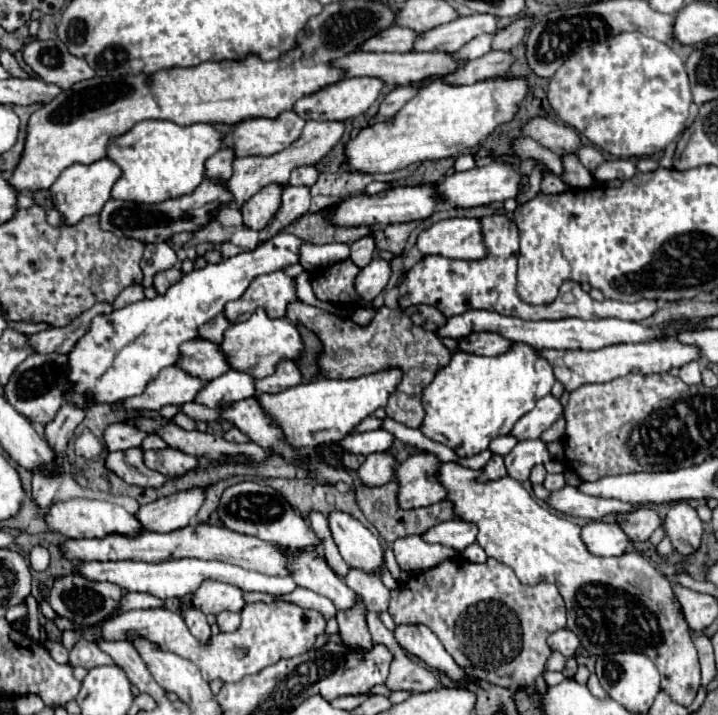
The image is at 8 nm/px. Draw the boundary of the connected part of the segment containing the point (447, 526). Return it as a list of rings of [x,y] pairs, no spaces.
[[[451,519],[447,523],[439,523],[431,527],[427,533],[423,533],[423,539],[429,543],[441,543],[447,547],[453,547],[457,551],[463,551],[471,543],[475,543],[479,529],[475,523],[467,523],[463,519]]]

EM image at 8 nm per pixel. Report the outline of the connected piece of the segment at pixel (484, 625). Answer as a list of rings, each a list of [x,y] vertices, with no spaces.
[[[463,557],[445,559],[439,565],[409,575],[405,583],[391,589],[389,613],[395,623],[423,623],[427,625],[443,643],[445,651],[455,659],[463,671],[477,679],[479,683],[491,683],[501,687],[531,687],[535,679],[543,673],[545,663],[551,655],[547,637],[557,629],[565,627],[565,603],[557,587],[551,583],[539,583],[527,587],[519,583],[511,567],[495,559],[485,563],[471,563]]]

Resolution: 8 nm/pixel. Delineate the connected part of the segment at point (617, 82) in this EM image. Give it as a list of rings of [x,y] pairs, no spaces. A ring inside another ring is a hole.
[[[635,31],[571,55],[551,77],[547,99],[563,123],[585,135],[599,149],[617,157],[651,157],[663,151],[683,131],[691,105],[691,89],[679,55],[665,43]]]

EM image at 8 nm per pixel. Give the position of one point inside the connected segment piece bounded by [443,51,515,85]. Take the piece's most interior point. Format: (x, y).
(494, 63)

